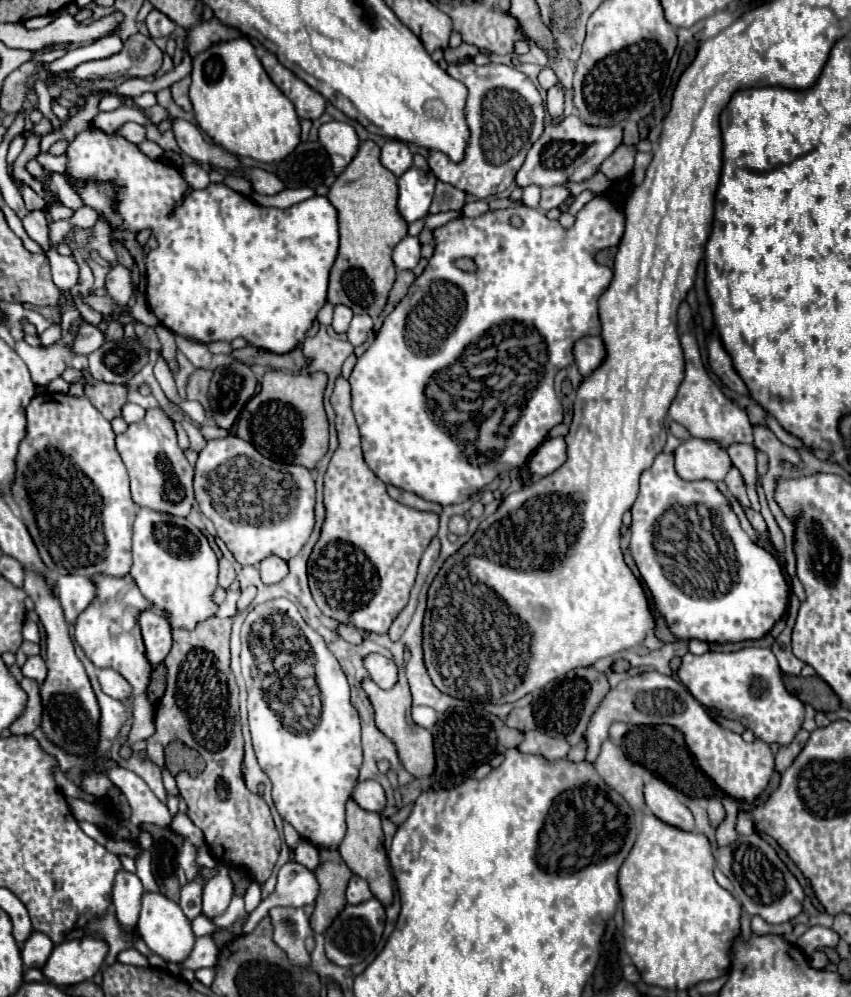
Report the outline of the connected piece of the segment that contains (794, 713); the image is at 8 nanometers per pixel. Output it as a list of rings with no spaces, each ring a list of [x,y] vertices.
[[[748,646],[738,652],[706,652],[700,656],[694,656],[688,652],[682,656],[682,664],[678,668],[678,678],[702,706],[716,712],[722,718],[742,722],[748,730],[754,732],[754,736],[758,740],[762,740],[766,744],[788,746],[794,740],[796,732],[802,728],[804,712],[806,712],[804,702],[796,694],[788,692],[782,672],[780,672],[780,666],[778,666],[778,660],[770,648]]]

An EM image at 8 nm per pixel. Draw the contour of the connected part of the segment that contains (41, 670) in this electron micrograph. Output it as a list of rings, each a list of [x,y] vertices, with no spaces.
[[[30,656],[26,660],[26,664],[22,666],[22,674],[28,676],[28,678],[38,680],[42,684],[44,678],[46,678],[46,662],[40,656]]]

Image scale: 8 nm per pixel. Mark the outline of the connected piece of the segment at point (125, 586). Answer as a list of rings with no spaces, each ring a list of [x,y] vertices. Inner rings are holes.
[[[98,574],[96,578],[92,578],[92,582],[96,586],[96,598],[78,616],[75,624],[74,640],[84,650],[84,654],[88,656],[88,660],[96,668],[112,668],[112,670],[116,670],[134,688],[134,694],[130,698],[134,702],[134,722],[132,722],[132,730],[128,734],[128,740],[126,740],[126,744],[119,753],[122,758],[127,759],[133,753],[131,745],[134,742],[138,742],[138,740],[150,738],[152,732],[154,732],[152,704],[144,698],[144,690],[148,686],[148,678],[150,678],[152,666],[146,660],[144,642],[142,642],[142,636],[140,636],[140,626],[138,626],[140,612],[154,610],[154,608],[152,608],[152,604],[148,604],[148,600],[136,588],[136,582],[132,580],[130,574],[122,576],[122,578]]]

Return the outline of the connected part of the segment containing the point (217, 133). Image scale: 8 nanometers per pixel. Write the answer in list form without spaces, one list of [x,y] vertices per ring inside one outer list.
[[[248,38],[220,42],[196,56],[190,102],[194,118],[224,150],[264,164],[280,162],[300,142],[300,120],[292,102],[272,84]]]

